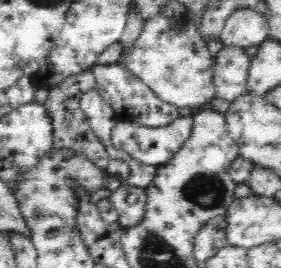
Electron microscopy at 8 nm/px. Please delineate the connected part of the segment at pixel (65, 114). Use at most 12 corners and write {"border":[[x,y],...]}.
{"border":[[93,69],[66,78],[43,103],[52,118],[54,148],[69,149],[106,172],[108,193],[122,182],[81,108],[96,87]]}

